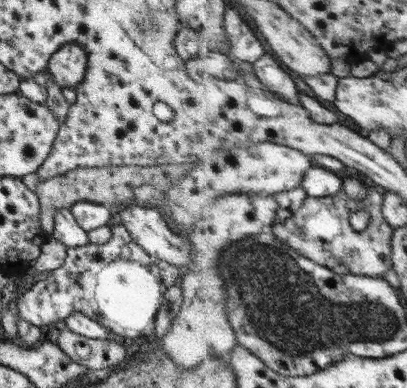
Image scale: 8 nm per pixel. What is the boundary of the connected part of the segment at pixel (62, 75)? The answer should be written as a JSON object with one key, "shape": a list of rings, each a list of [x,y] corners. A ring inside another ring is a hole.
{"shape":[[[68,44],[61,47],[47,64],[50,78],[60,88],[75,89],[82,83],[86,74],[87,55],[81,47]]]}

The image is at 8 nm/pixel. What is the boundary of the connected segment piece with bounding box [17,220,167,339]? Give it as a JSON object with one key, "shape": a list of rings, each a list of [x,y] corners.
{"shape":[[[114,220],[112,238],[106,244],[89,242],[78,248],[68,248],[64,265],[50,271],[47,275],[38,277],[30,290],[19,296],[17,307],[20,317],[28,319],[30,324],[40,328],[42,326],[45,328],[53,322],[60,322],[72,312],[78,311],[110,329],[118,339],[134,339],[154,332],[156,315],[160,310],[166,289],[167,286],[160,276],[156,260],[134,242],[123,224]]]}

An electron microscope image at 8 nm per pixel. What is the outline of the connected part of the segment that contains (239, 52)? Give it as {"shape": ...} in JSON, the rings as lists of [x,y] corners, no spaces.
{"shape":[[[232,4],[226,16],[226,25],[230,36],[229,48],[232,59],[255,64],[267,56],[264,44],[258,40],[252,26],[244,20],[236,6]]]}

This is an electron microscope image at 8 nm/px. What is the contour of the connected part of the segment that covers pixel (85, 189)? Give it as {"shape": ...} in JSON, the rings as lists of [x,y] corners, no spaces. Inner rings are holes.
{"shape":[[[138,165],[74,168],[70,172],[64,172],[46,180],[40,179],[36,185],[36,194],[40,203],[42,228],[50,236],[54,228],[56,211],[61,208],[70,209],[77,202],[86,201],[101,205],[133,203],[134,189],[148,182],[148,169]]]}

